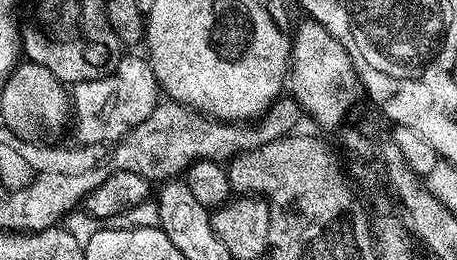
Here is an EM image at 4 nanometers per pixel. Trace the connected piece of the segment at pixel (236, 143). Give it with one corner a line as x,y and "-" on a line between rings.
291,97
277,98
252,125
245,121
222,121
202,115
183,103
161,101
151,117
132,127
112,148
108,166
114,171
139,173
139,177
150,181
173,181
198,159
224,164
234,155
259,149
259,145
271,145
271,141
294,134
300,119
303,119
302,109

